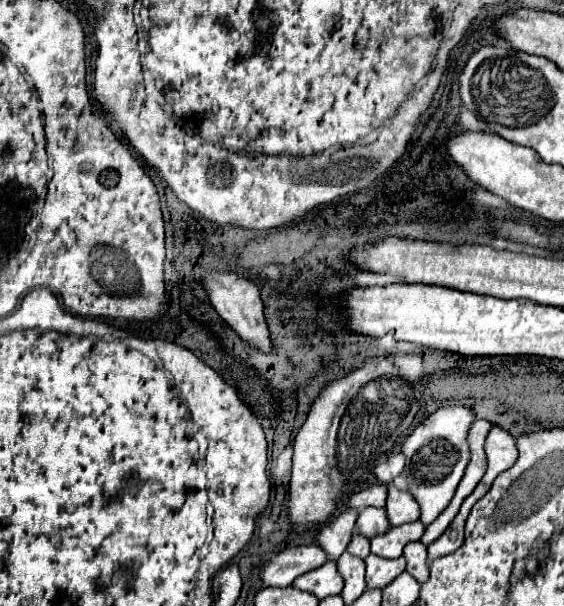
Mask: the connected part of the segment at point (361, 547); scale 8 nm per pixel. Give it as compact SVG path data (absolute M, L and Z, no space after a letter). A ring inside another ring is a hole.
M354 533L350 545L348 545L348 553L360 557L360 559L366 559L370 555L370 539L360 535L360 533Z

